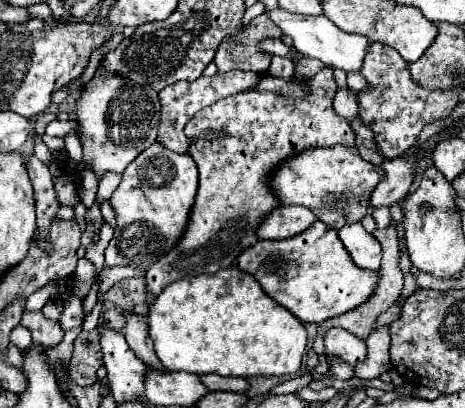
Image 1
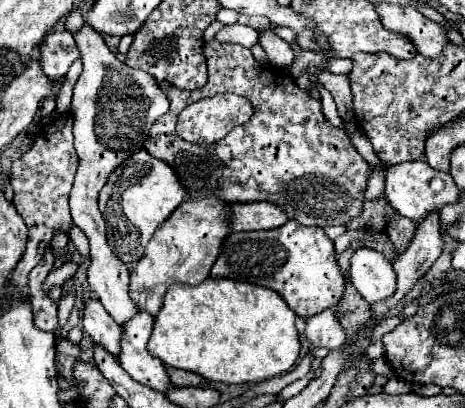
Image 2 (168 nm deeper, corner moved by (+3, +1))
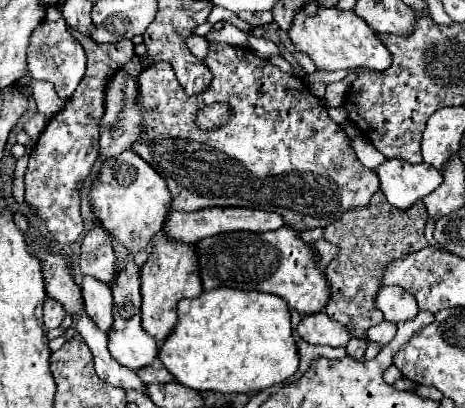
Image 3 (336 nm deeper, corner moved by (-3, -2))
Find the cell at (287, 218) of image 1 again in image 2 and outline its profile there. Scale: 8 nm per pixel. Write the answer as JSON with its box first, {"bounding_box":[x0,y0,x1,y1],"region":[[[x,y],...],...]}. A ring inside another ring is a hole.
{"bounding_box":[230,202,288,230],"region":[[[250,202],[250,204],[230,204],[230,228],[242,230],[270,230],[288,222],[284,210],[270,202]]]}

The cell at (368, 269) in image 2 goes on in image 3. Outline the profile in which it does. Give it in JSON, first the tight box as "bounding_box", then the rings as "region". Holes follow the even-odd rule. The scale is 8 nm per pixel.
{"bounding_box":[374,285,418,321],"region":[[[382,285],[374,297],[376,307],[384,313],[386,321],[408,321],[418,313],[416,299],[398,285]]]}

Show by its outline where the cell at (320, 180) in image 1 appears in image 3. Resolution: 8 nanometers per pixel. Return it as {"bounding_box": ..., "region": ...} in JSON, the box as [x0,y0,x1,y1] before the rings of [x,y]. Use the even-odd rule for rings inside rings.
{"bounding_box":[132,43,380,231],"region":[[[210,43],[210,51],[208,55],[204,57],[204,63],[208,67],[212,67],[212,85],[202,93],[202,95],[194,95],[194,97],[188,97],[172,67],[168,63],[156,63],[154,67],[148,67],[148,69],[142,69],[142,73],[138,75],[138,83],[140,83],[140,99],[142,99],[142,109],[146,111],[146,131],[142,135],[142,139],[132,147],[134,153],[138,153],[142,159],[146,159],[168,183],[168,189],[172,191],[172,209],[174,211],[200,211],[202,207],[250,207],[250,209],[264,209],[264,211],[274,211],[278,215],[284,217],[286,225],[290,223],[292,229],[296,231],[306,231],[306,229],[314,229],[314,227],[328,227],[330,223],[338,221],[346,211],[354,209],[354,207],[366,207],[372,199],[372,195],[380,189],[380,181],[378,181],[378,175],[370,169],[366,169],[354,149],[350,147],[348,143],[348,137],[346,133],[342,131],[342,127],[330,119],[328,115],[328,107],[322,99],[318,99],[316,95],[310,93],[308,85],[304,83],[304,79],[300,77],[294,77],[290,73],[284,73],[280,71],[276,65],[272,65],[270,61],[266,59],[260,59],[254,55],[252,49],[248,47],[232,47],[228,43]],[[214,101],[226,101],[232,109],[234,109],[234,119],[230,123],[226,123],[226,127],[220,127],[218,131],[212,131],[212,133],[200,133],[200,129],[196,129],[194,125],[194,115],[200,107],[204,105],[210,105]]]}

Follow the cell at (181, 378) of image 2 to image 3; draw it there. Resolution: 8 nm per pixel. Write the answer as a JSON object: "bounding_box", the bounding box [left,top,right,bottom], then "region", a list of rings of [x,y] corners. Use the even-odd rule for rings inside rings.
{"bounding_box":[138,359,176,383],"region":[[[156,359],[156,365],[152,365],[150,369],[142,369],[142,371],[138,371],[138,375],[144,379],[144,383],[172,383],[172,381],[176,381],[174,377],[172,377],[172,373],[168,373],[168,369]]]}

